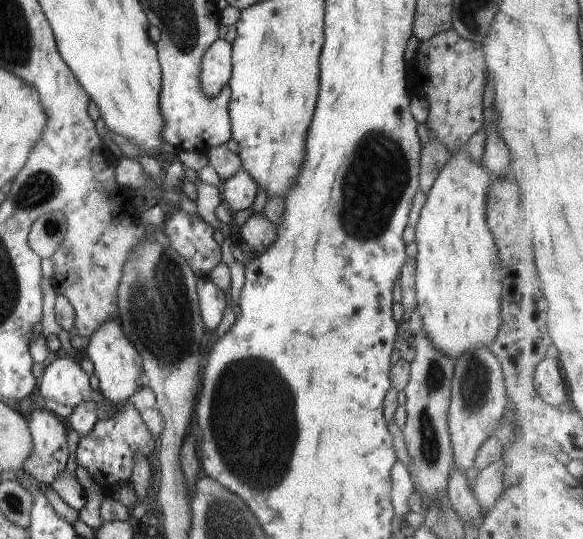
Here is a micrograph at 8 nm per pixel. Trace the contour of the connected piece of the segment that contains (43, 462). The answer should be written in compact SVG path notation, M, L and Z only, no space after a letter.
M36 409L28 419L32 435L32 453L24 461L23 471L36 481L52 485L54 479L64 473L70 451L67 445L67 429L63 419L47 409Z

